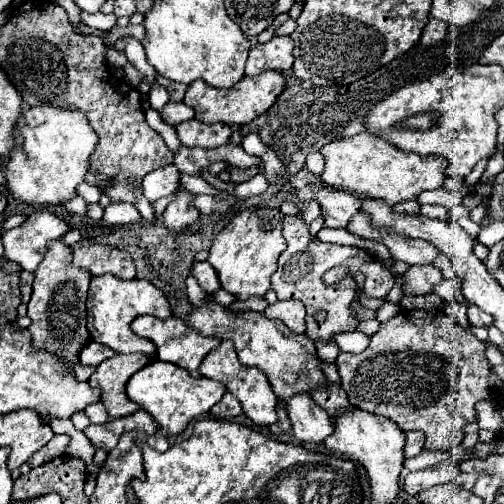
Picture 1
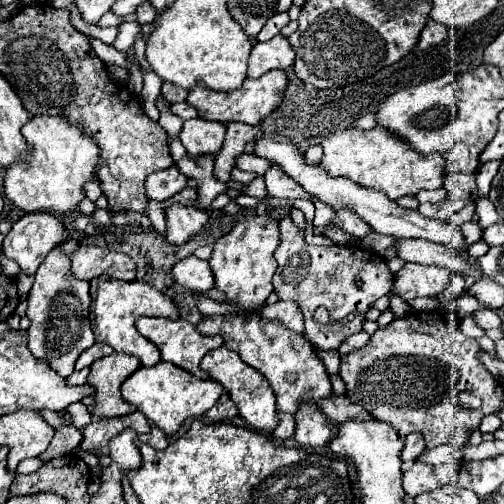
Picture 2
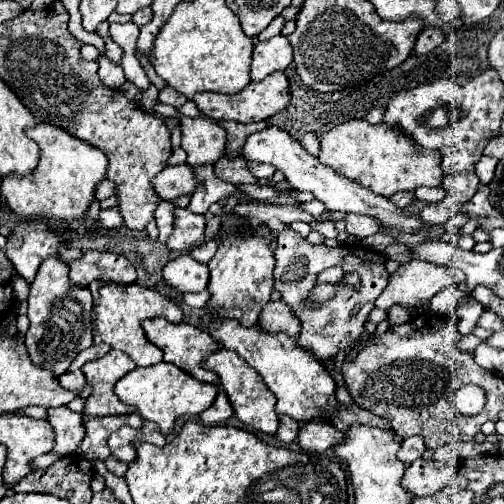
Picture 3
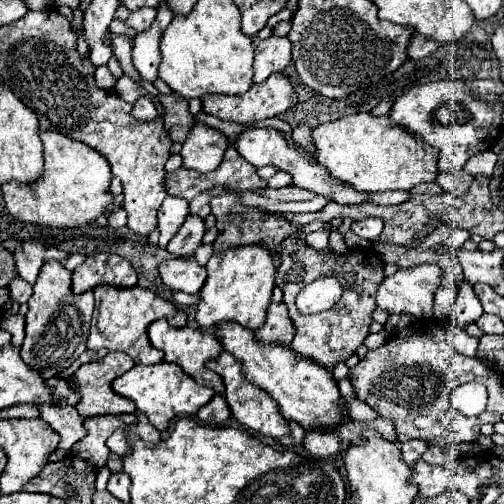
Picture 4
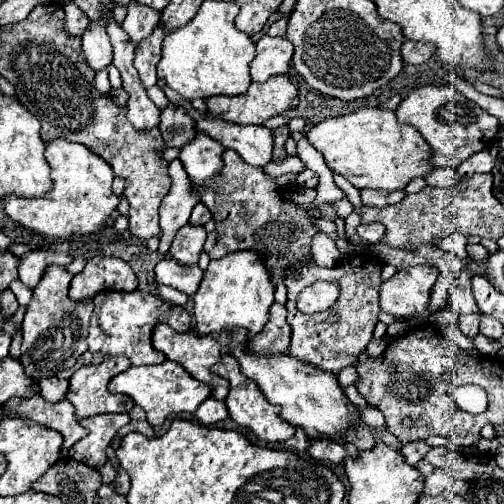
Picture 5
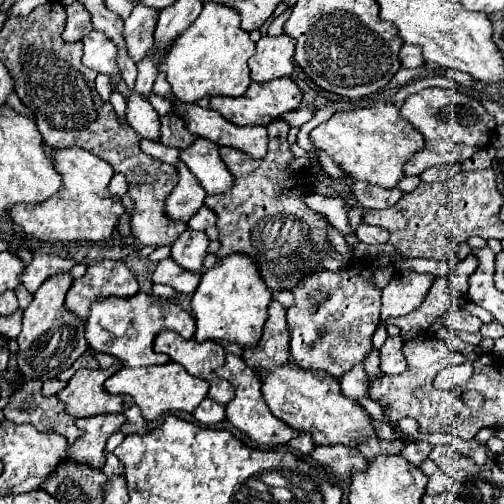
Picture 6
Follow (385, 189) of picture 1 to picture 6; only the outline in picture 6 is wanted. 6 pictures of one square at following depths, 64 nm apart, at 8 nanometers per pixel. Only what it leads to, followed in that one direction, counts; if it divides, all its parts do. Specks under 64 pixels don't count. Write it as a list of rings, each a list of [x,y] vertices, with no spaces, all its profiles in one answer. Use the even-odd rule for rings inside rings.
[[[382,104],[352,112],[338,112],[310,132],[312,144],[326,152],[334,164],[352,180],[362,180],[382,188],[396,188],[406,176],[404,164],[424,148],[424,136],[406,120],[400,118],[398,106]]]

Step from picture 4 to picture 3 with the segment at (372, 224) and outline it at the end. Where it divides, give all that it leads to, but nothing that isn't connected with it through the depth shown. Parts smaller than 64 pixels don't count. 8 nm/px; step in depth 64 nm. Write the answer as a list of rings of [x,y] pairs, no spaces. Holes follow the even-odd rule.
[[[346,214],[346,232],[356,236],[356,238],[366,238],[370,234],[376,234],[380,230],[378,220],[368,218],[368,216],[356,216],[356,214]]]

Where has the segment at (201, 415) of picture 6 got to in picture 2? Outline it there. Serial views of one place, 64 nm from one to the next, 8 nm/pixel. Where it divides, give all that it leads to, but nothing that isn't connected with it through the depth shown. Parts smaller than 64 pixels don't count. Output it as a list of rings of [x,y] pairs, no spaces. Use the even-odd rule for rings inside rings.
[[[224,392],[224,394],[220,396],[218,404],[216,404],[212,410],[206,412],[206,418],[212,420],[212,422],[228,422],[228,420],[232,420],[236,414],[238,414],[236,404],[230,400],[228,392]]]

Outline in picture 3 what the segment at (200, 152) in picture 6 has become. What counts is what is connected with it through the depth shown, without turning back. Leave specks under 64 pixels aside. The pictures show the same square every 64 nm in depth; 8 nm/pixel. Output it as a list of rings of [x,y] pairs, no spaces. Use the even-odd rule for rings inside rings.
[[[182,118],[182,148],[188,154],[186,164],[206,164],[216,162],[224,154],[226,132],[224,128],[206,118]]]

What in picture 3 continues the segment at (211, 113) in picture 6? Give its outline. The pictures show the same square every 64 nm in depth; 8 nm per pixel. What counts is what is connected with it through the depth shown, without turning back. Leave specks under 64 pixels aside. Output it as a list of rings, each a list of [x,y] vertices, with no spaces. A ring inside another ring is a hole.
[[[276,126],[266,128],[262,132],[256,132],[256,134],[250,134],[246,144],[244,144],[244,158],[250,158],[254,162],[274,164],[276,170],[280,170],[294,188],[298,188],[300,192],[314,194],[314,198],[320,200],[328,210],[372,216],[380,222],[382,228],[394,228],[394,230],[400,230],[402,234],[418,234],[418,232],[424,230],[424,222],[422,222],[420,216],[406,214],[402,208],[392,204],[386,196],[374,194],[370,188],[364,188],[364,186],[360,186],[360,184],[356,184],[356,182],[352,182],[344,176],[338,176],[338,172],[320,164],[320,160],[310,156],[298,140],[294,140],[288,132],[284,132]]]

